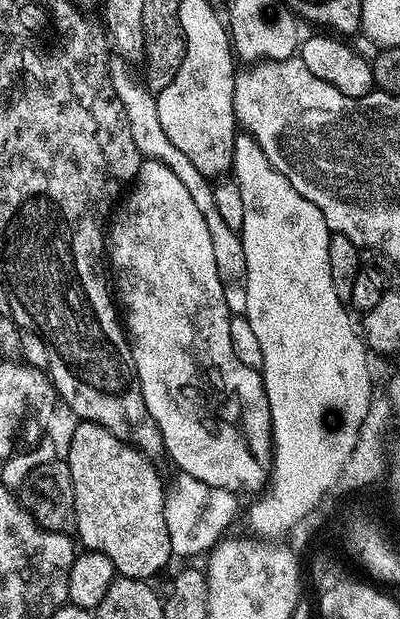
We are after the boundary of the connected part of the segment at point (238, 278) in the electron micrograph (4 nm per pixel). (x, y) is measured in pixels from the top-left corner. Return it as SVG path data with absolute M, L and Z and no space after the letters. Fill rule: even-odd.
M120 60L110 61L111 84L123 104L123 112L127 116L127 124L131 128L131 140L135 140L135 148L139 148L142 159L167 164L167 168L171 168L171 172L175 172L175 176L179 176L179 180L183 180L187 192L191 192L191 200L195 200L199 212L203 212L203 220L207 220L207 232L211 232L211 245L215 252L215 268L219 280L223 284L225 306L229 309L230 315L244 315L247 308L247 256L243 256L240 233L227 228L227 224L223 224L223 216L219 216L219 212L215 208L214 185L210 179L199 172L199 168L195 168L195 164L191 164L191 160L187 160L187 156L183 156L183 152L179 152L179 148L175 148L175 144L171 144L171 140L167 140L167 132L163 132L163 124L159 124L159 108L155 94L148 90L140 77L136 78L129 70L132 69Z

